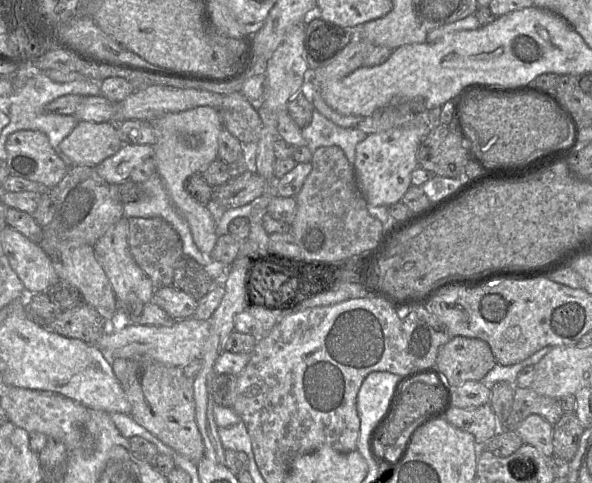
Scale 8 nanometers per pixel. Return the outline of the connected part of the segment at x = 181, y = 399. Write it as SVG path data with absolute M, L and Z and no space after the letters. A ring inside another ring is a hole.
M130 359L139 363L136 373L120 383L131 405L129 416L165 445L194 464L204 455L202 436L195 420L192 379L184 376L180 367L166 366L149 359Z

